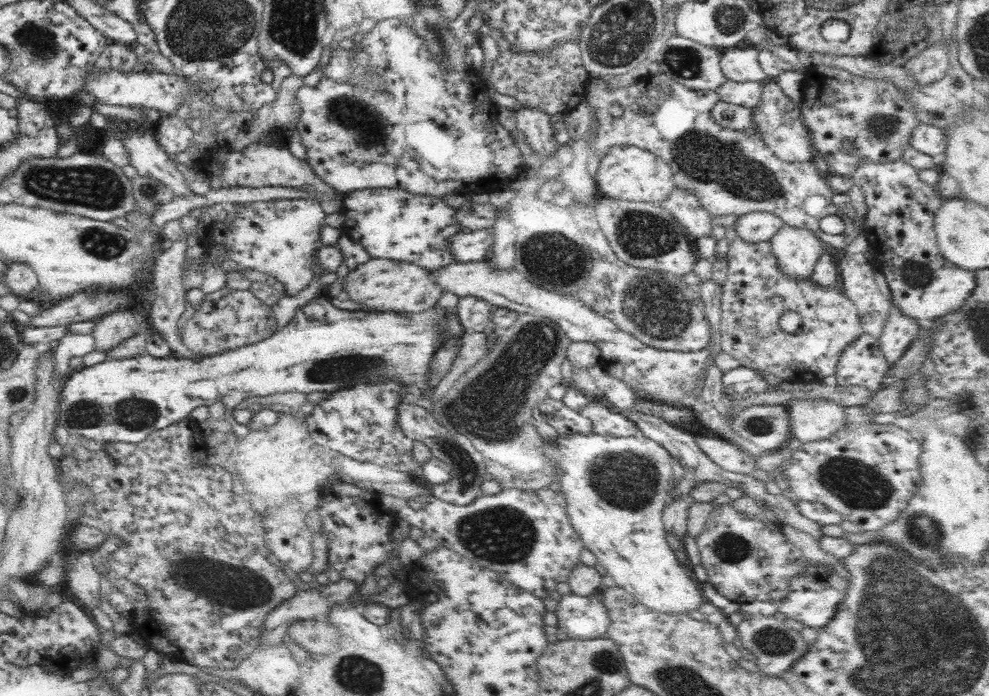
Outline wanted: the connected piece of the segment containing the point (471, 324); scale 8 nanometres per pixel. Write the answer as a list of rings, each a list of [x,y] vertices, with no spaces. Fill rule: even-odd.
[[[468,295],[458,299],[454,320],[464,326],[466,332],[492,331],[491,314],[494,306],[487,300]]]

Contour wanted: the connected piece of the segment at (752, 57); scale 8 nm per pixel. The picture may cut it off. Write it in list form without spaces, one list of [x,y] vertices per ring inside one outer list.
[[[758,38],[736,47],[723,50],[720,69],[727,80],[733,82],[767,82],[758,61]]]

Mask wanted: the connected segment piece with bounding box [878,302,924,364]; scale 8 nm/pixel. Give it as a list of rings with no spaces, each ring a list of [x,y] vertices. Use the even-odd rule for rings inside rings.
[[[887,302],[887,307],[888,316],[886,316],[886,320],[884,321],[884,326],[881,329],[883,334],[878,339],[878,342],[880,349],[882,349],[884,353],[884,357],[886,357],[889,364],[892,364],[908,350],[910,344],[912,344],[914,340],[920,338],[924,323],[910,315],[906,315],[906,313],[904,313],[894,302]]]

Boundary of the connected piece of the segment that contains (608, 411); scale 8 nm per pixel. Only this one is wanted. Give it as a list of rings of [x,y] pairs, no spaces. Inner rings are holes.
[[[598,394],[578,401],[579,413],[593,420],[598,435],[632,436],[639,431],[638,425],[628,415],[612,409],[612,404]]]

